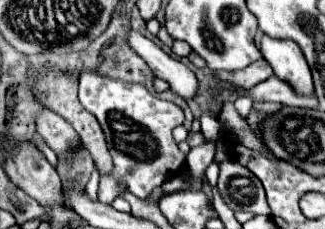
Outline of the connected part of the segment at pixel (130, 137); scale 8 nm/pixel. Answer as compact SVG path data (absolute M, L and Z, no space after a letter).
M90 71L80 75L78 97L84 109L90 111L102 125L110 155L114 159L112 175L100 177L98 199L102 203L108 205L114 197L118 197L118 185L144 199L154 187L162 185L168 177L174 177L184 169L186 155L172 139L172 129L184 121L184 113L178 105L150 95L142 85L108 79Z

